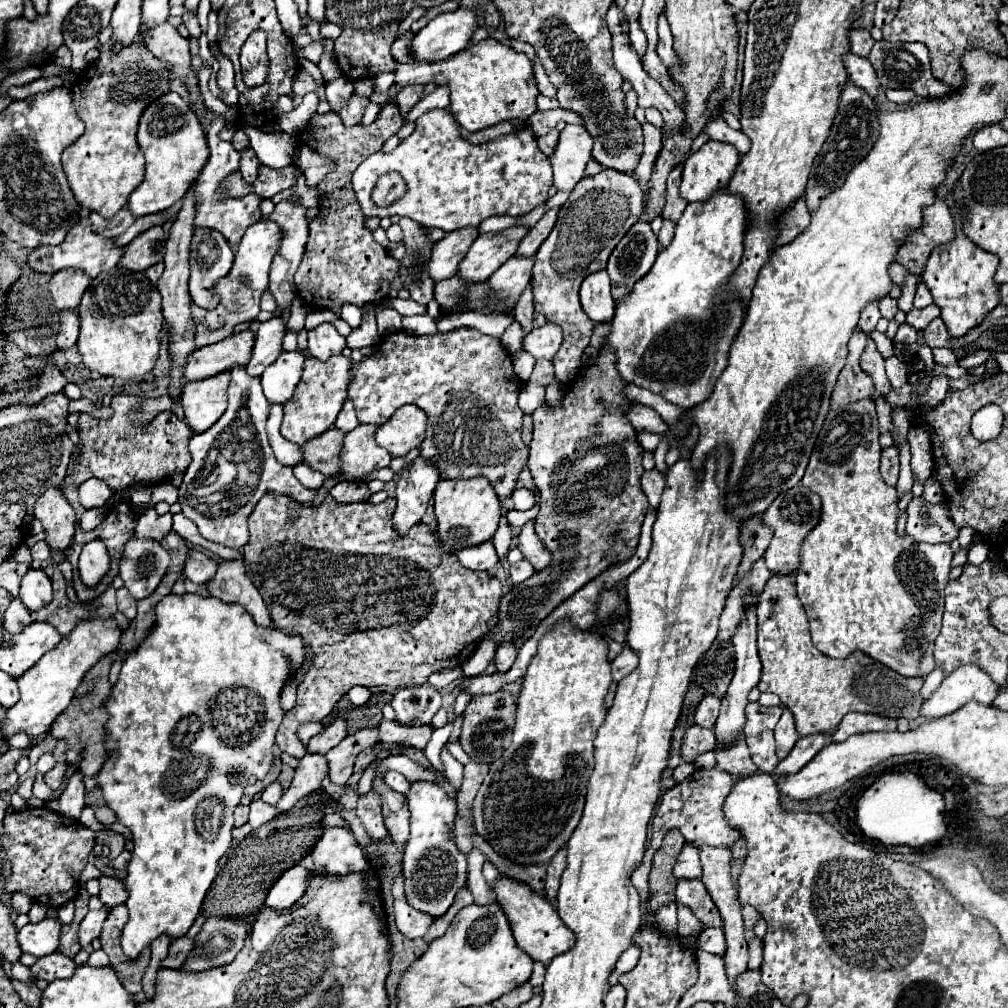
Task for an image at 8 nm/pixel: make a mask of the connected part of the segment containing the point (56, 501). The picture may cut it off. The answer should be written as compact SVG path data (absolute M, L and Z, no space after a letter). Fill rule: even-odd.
M49 488L37 500L35 518L43 524L43 530L47 534L45 542L49 544L51 550L65 552L71 548L75 528L77 528L77 518L61 490Z

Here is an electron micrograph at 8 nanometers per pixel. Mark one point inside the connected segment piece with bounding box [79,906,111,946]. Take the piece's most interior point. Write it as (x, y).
(92, 924)

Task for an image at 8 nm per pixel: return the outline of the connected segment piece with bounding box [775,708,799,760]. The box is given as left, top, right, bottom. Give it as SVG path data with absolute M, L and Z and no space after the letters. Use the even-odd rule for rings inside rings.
M787 708L783 710L783 716L777 722L777 726L775 726L775 740L777 740L777 756L781 760L791 752L791 748L799 740L797 730L795 730L795 724L793 724L793 718L789 716L789 710Z

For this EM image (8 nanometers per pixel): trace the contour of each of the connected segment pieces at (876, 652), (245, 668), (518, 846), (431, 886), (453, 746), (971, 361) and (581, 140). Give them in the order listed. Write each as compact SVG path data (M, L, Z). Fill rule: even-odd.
M861 400L857 404L851 404L851 410L843 412L831 412L825 420L825 426L819 434L819 440L815 444L813 456L809 460L809 466L805 470L805 476L801 484L813 488L821 496L823 502L823 512L821 512L821 524L809 532L809 538L805 538L803 550L801 550L801 568L797 570L797 596L805 606L809 626L811 626L811 638L813 644L829 658L847 658L855 650L861 650L863 654L871 656L873 660L889 666L891 670L903 674L903 676L927 676L935 668L933 660L933 642L941 632L941 618L945 612L945 594L943 588L949 582L949 572L951 572L951 560L953 560L953 550L949 544L917 544L911 536L899 536L897 534L897 516L899 516L899 506L897 506L897 490L893 486L887 486L881 478L879 472L879 458L881 458L881 446L879 446L879 424L877 424L877 410L875 402Z
M169 594L169 596L165 596L165 600L161 600L161 604L157 604L157 628L153 628L153 636L149 636L149 640L145 640L145 648L141 648L141 652L133 652L133 656L127 656L127 660L123 662L119 682L113 686L111 698L105 706L107 712L111 714L109 722L105 726L109 732L105 746L111 752L111 756L105 762L105 766L101 768L97 782L103 790L107 806L115 812L117 820L133 832L135 848L133 848L131 862L127 866L129 874L123 880L129 890L129 900L127 900L129 922L125 924L123 936L121 936L123 952L131 960L137 960L141 956L141 952L147 946L151 946L151 942L155 938L159 938L161 934L165 934L171 940L185 936L189 932L189 928L193 926L195 918L199 916L203 898L205 898L211 882L217 876L217 862L231 846L233 810L237 808L237 804L243 796L243 788L247 786L249 776L263 780L271 768L275 732L285 716L285 710L281 708L281 702L279 702L281 692L283 692L287 680L303 666L303 660L305 660L305 644L303 644L301 636L285 634L277 628L257 626L253 616L245 608L241 608L241 604L225 604L217 598L203 598L197 594L185 594L185 596Z
M563 618L541 636L537 654L527 668L517 704L513 742L503 756L489 766L489 774L473 808L477 834L481 834L495 852L517 864L547 864L555 852L567 844L581 820L587 780L593 772L593 740L607 714L603 708L611 684L607 652L609 646L601 634L581 630L573 626L569 618Z
M411 784L407 796L411 812L411 836L403 856L405 900L419 912L433 918L443 916L455 900L455 894L467 884L465 854L457 850L453 836L453 820L457 816L457 802L435 784Z
M459 740L457 742L447 742L445 744L447 746L447 750L449 750L449 754L453 756L453 758L457 758L461 764L469 764L471 760L469 760L469 756L463 752L463 748L461 748L461 744L459 744Z
M985 350L985 352L975 352L975 354L971 354L971 356L967 356L967 358L963 358L963 360L959 360L957 364L959 366L963 366L963 368L967 368L967 370L973 370L973 368L977 368L977 366L981 366L981 364L985 364L989 358L991 358L991 354L995 354L993 350Z
M567 124L561 134L555 152L551 154L555 186L557 190L571 192L575 184L585 176L585 166L591 160L593 138L581 124Z

